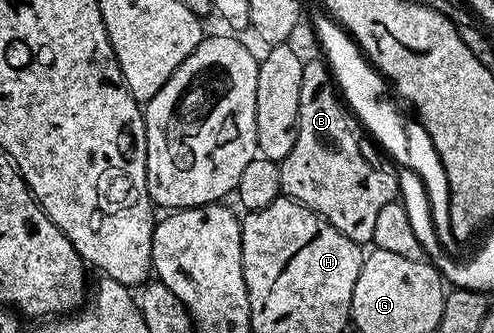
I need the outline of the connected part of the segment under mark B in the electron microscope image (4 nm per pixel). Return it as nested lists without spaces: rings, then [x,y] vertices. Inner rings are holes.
[[[318,58],[308,59],[303,68],[303,84],[299,84],[299,116],[295,148],[291,148],[291,152],[287,152],[287,156],[279,164],[281,192],[284,197],[294,198],[307,208],[311,208],[319,217],[326,218],[332,226],[339,228],[339,232],[343,232],[343,236],[355,240],[358,244],[369,244],[373,240],[379,208],[391,204],[398,197],[399,178],[396,173],[384,174],[379,167],[372,166],[365,159],[365,154],[361,151],[356,136],[353,135],[354,119],[351,117],[351,111],[335,85],[329,63]]]

